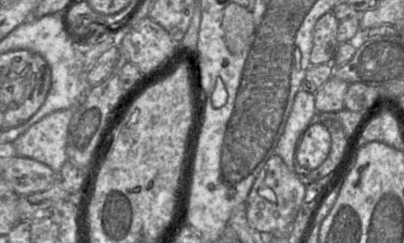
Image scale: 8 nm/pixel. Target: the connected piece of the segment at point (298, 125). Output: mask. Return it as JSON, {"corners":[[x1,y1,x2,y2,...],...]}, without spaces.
{"corners":[[299,90,287,120,283,134,275,149,291,171,294,171,294,160,297,145,317,113,315,94]]}

